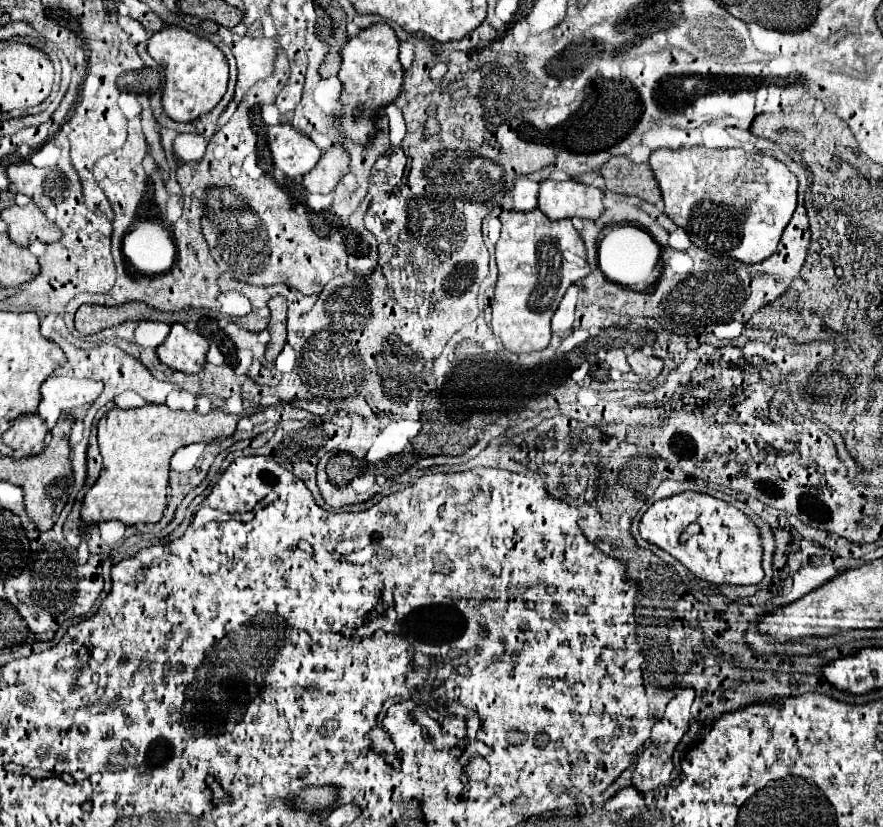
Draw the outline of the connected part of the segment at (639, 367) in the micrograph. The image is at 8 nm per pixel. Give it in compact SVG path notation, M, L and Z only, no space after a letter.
M630 350L626 354L626 360L628 360L632 372L642 378L652 380L662 372L662 360L654 354L646 354L644 350Z

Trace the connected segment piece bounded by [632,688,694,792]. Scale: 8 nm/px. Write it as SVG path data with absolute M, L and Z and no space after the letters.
M682 688L666 706L664 716L654 724L652 728L652 742L650 746L638 756L638 762L634 766L634 776L632 776L632 784L640 790L640 792L648 792L654 790L660 784L668 784L676 772L672 766L672 754L676 744L682 740L682 736L688 732L688 722L690 722L690 706L694 702L694 688Z

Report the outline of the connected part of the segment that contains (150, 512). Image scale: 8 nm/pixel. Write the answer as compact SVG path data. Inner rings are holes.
M146 404L136 410L122 410L112 408L108 414L104 414L98 422L98 444L100 454L104 458L104 466L100 472L100 478L96 484L86 492L84 504L82 504L82 520L96 524L104 520L120 520L126 526L134 526L138 522L142 524L154 524L162 518L162 512L166 508L166 496L168 496L168 466L172 454L180 446L188 446L194 442L212 442L222 436L232 436L236 430L236 422L240 416L226 414L220 410L212 410L208 414L198 412L184 412L184 410L170 410L166 404Z

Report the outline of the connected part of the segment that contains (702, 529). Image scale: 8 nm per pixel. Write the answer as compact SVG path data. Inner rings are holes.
M682 492L672 498L664 498L654 502L648 512L640 520L640 536L658 546L660 550L668 552L674 556L680 564L684 564L696 578L710 582L714 586L748 586L748 584L760 584L764 578L762 570L762 548L760 548L760 538L754 522L744 516L740 510L734 506L708 496L708 494L698 494L698 492Z

